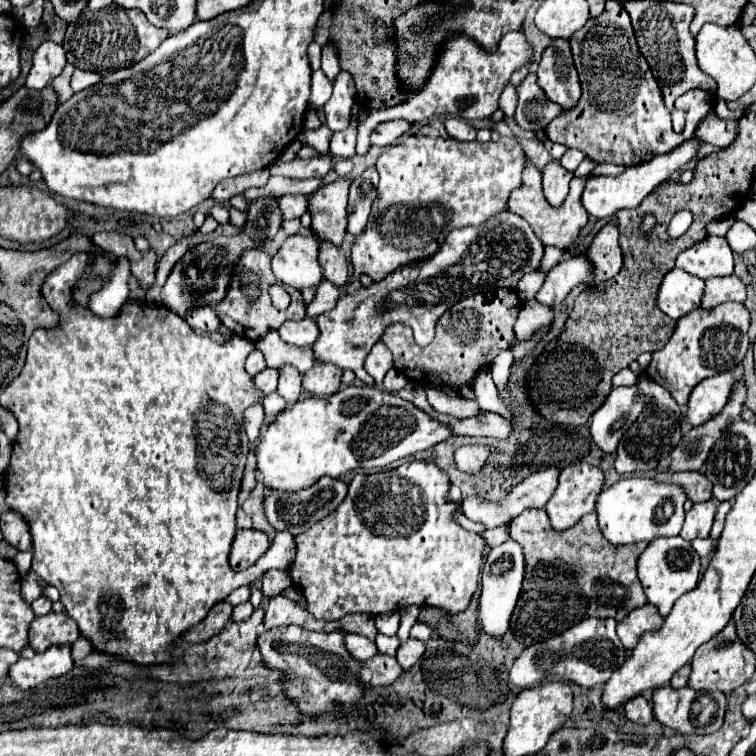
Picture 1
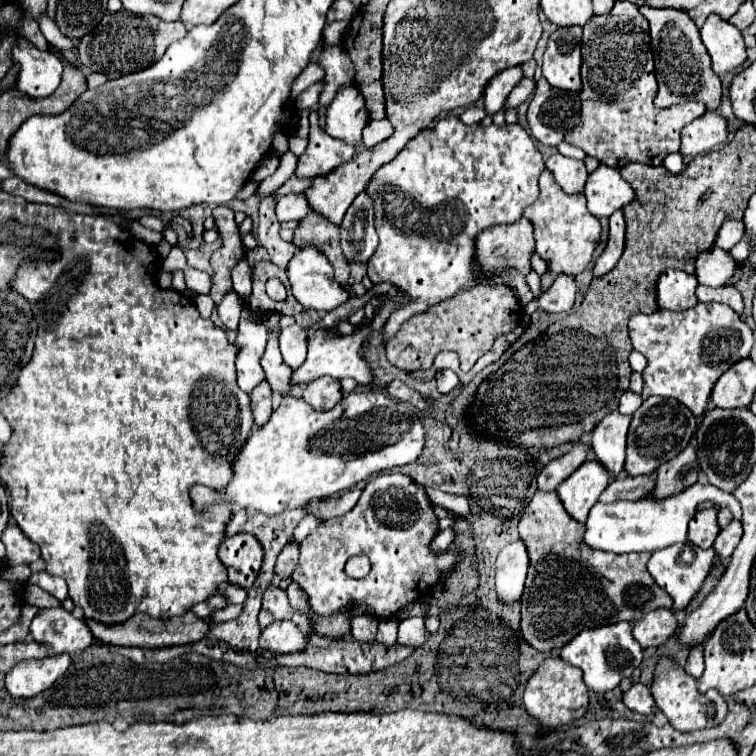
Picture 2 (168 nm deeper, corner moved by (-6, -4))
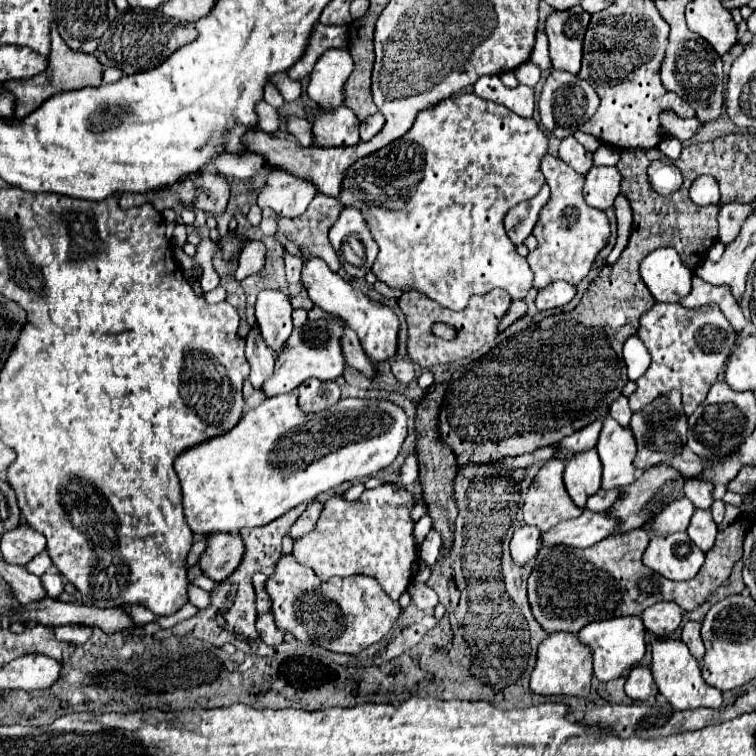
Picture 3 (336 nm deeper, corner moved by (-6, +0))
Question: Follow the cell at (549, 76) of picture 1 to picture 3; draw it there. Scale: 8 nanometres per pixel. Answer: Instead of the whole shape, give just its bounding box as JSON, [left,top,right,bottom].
[545,5,589,73]

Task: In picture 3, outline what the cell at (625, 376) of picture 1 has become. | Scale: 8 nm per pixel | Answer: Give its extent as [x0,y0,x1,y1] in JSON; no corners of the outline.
[609,397,631,423]

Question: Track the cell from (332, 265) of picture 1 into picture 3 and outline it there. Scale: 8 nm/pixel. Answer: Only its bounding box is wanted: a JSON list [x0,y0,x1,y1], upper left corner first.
[263,193,343,273]

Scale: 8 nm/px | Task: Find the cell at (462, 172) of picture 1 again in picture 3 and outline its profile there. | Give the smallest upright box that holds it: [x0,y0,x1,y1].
[341,95,547,311]

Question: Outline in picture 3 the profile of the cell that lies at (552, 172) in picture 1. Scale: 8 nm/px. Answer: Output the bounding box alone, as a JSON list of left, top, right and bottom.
[559,137,593,175]

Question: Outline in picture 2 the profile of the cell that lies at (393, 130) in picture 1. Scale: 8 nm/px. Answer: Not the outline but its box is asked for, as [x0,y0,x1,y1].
[363,119,393,147]

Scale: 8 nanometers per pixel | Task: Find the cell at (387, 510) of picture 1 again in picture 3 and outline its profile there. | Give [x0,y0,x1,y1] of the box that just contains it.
[293,483,417,601]

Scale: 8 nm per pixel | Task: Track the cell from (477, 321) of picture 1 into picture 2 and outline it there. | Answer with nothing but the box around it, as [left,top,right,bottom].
[387,287,523,373]

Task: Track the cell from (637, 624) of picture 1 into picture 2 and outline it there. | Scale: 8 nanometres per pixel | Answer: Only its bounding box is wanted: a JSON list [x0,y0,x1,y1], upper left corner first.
[633,609,675,649]

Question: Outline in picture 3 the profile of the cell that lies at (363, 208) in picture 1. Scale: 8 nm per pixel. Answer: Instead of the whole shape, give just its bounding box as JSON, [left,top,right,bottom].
[329,207,377,277]

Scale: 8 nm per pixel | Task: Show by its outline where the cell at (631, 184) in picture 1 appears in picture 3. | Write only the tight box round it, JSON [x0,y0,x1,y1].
[583,167,623,211]

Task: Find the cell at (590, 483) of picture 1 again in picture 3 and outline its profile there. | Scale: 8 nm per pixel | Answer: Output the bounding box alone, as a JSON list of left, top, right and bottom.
[563,449,603,509]

